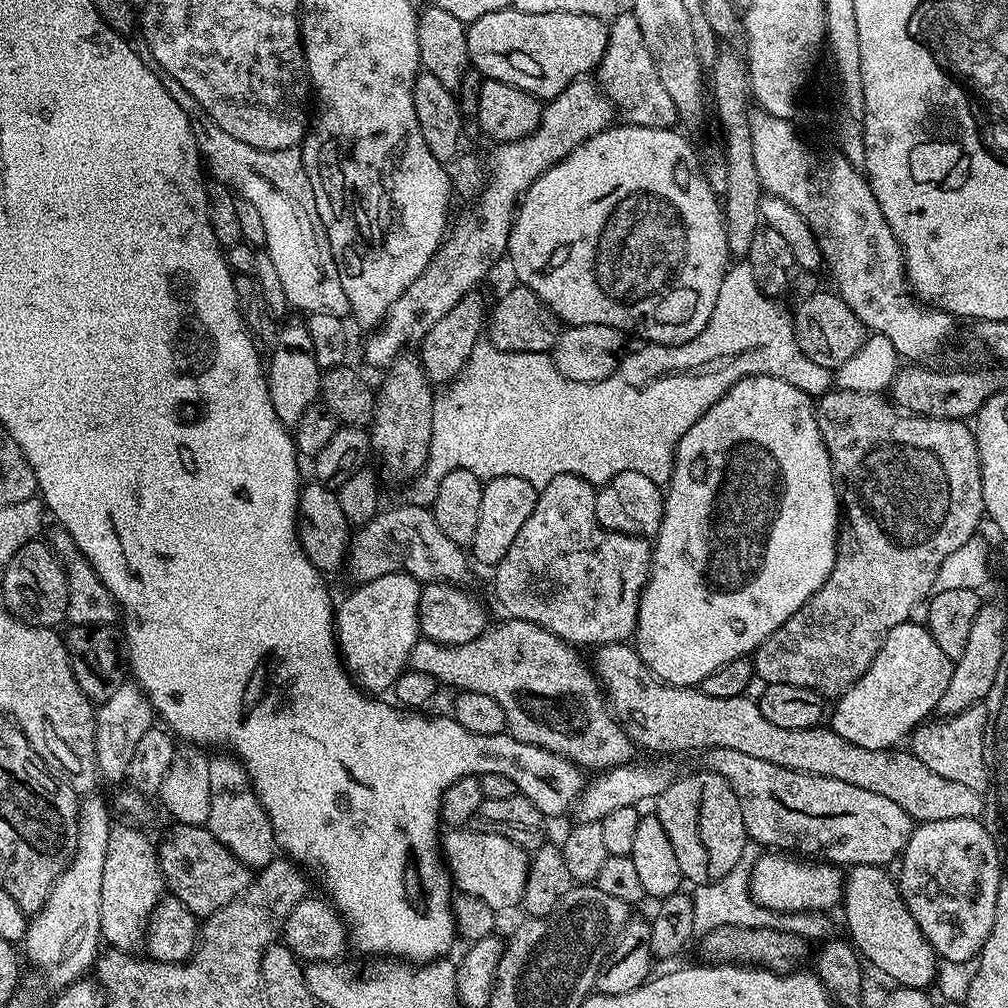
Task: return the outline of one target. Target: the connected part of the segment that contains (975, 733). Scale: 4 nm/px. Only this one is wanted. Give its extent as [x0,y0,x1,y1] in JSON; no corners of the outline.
[910,703,990,792]

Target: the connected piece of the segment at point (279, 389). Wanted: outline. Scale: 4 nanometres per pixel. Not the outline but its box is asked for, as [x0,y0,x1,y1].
[266,323,322,426]

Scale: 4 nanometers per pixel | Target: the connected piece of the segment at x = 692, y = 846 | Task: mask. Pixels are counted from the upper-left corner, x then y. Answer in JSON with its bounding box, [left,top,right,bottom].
[654,770,749,885]

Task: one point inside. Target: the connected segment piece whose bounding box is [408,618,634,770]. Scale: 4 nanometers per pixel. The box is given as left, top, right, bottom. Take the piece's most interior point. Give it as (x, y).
(551, 697)

